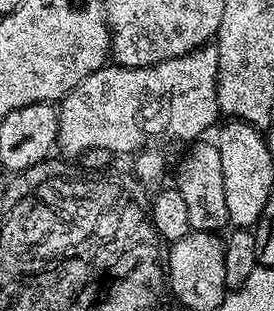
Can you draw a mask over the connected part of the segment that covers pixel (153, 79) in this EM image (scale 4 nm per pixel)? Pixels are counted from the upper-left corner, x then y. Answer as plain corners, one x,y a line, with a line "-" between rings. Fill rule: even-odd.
207,44
201,50
155,66
101,66
61,99
57,107
57,149
81,156
98,149
108,149
114,156
141,151
147,145
146,98
171,98
174,101
171,132
185,144
201,139
205,135
202,133
220,118
217,45

